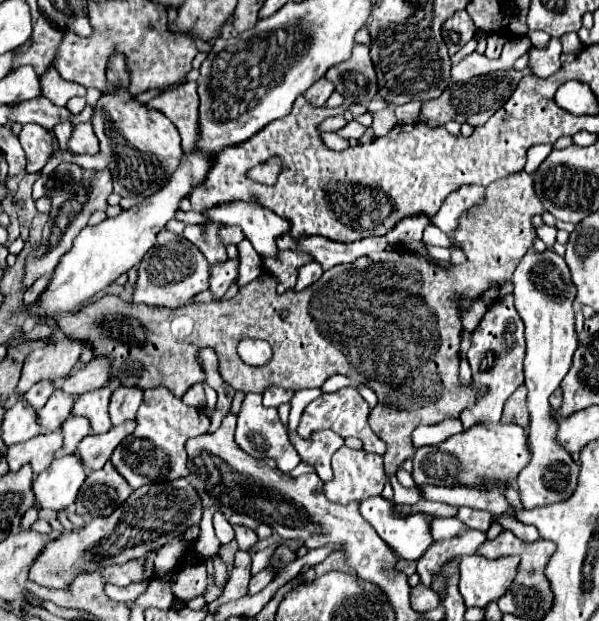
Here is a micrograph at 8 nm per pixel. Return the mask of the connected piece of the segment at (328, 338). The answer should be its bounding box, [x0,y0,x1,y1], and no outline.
[55,171,543,475]

